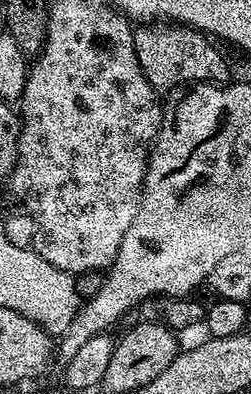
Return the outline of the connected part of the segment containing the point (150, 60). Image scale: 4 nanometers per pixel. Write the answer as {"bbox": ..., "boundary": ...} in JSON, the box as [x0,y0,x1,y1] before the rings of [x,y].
{"bbox":[135,24,232,92],"boundary":[[[143,24],[135,30],[135,51],[145,72],[145,80],[154,90],[166,92],[174,86],[186,87],[197,82],[226,84],[232,81],[231,66],[208,35],[192,26],[178,24]]]}

